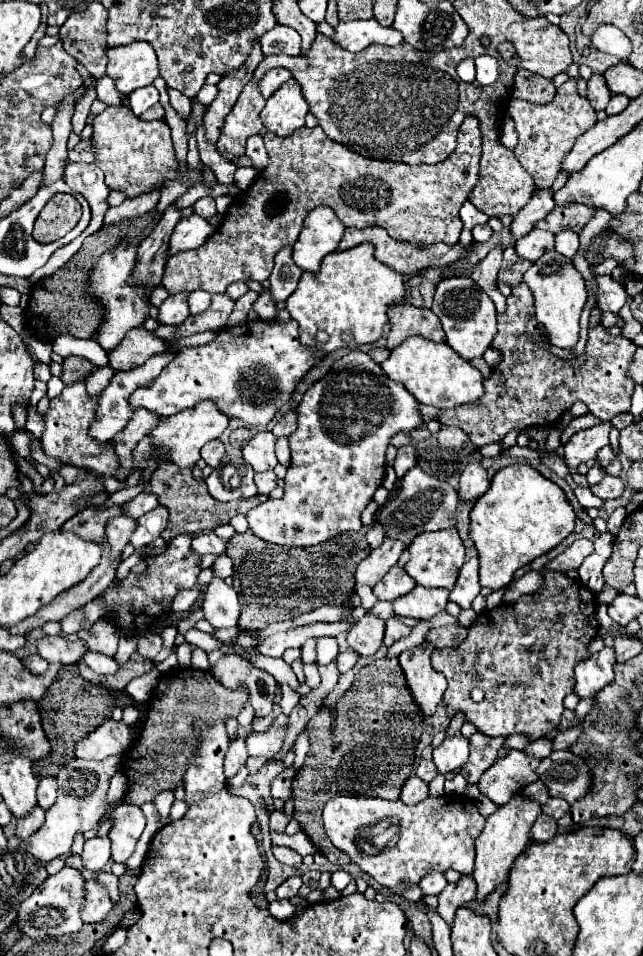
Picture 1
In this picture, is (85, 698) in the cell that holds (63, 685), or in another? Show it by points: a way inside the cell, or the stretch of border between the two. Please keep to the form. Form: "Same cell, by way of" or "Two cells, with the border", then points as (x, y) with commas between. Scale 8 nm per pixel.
Same cell, by way of (75, 689)

